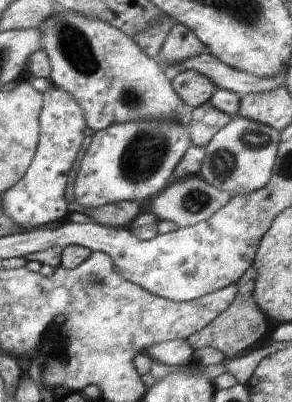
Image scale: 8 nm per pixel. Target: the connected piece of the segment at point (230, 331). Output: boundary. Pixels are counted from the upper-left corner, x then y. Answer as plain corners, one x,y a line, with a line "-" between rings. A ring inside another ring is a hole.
252,265
244,275
237,281
237,294
234,301
225,309
218,317
215,317
205,328
193,333
187,340
192,349
202,349
203,347
213,347
218,349
225,355
226,360
232,360
240,353
245,353
256,348
258,345
270,343
266,339
266,329
268,329
268,321
266,315
256,305
253,298
253,289
255,286
256,270

